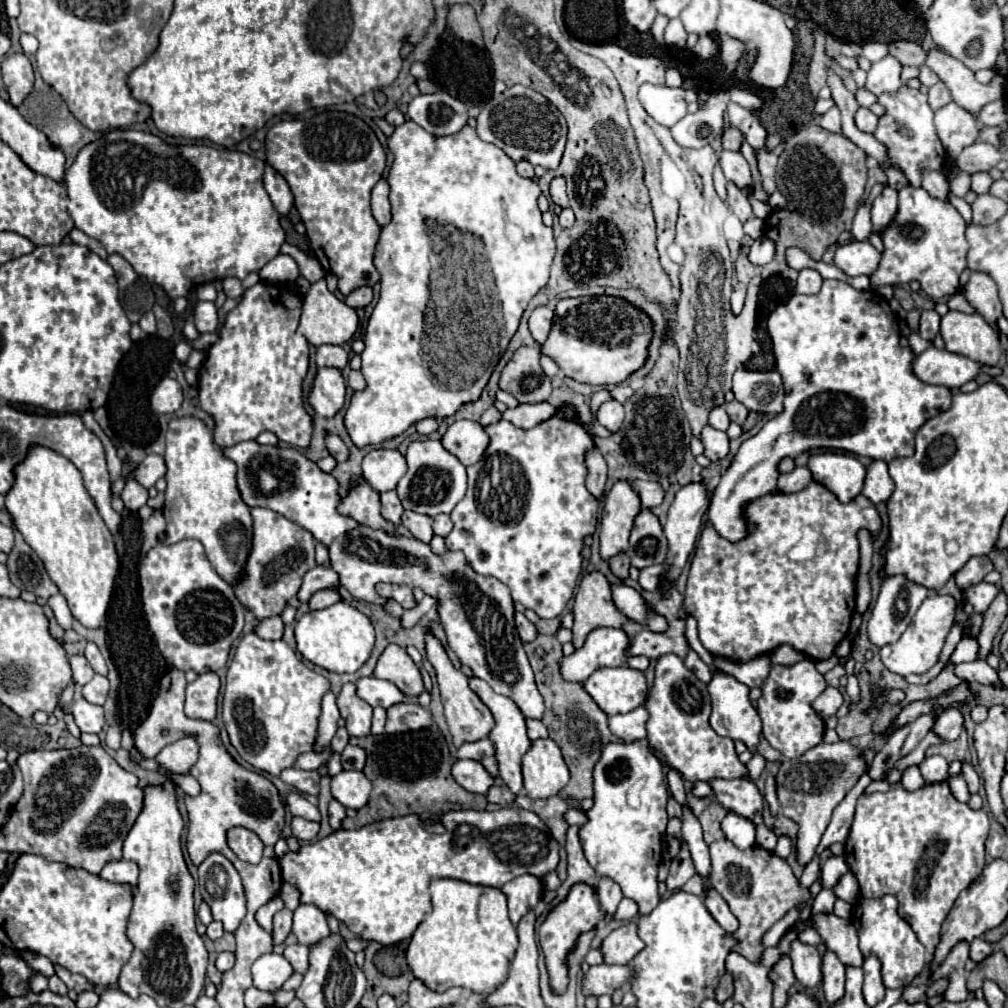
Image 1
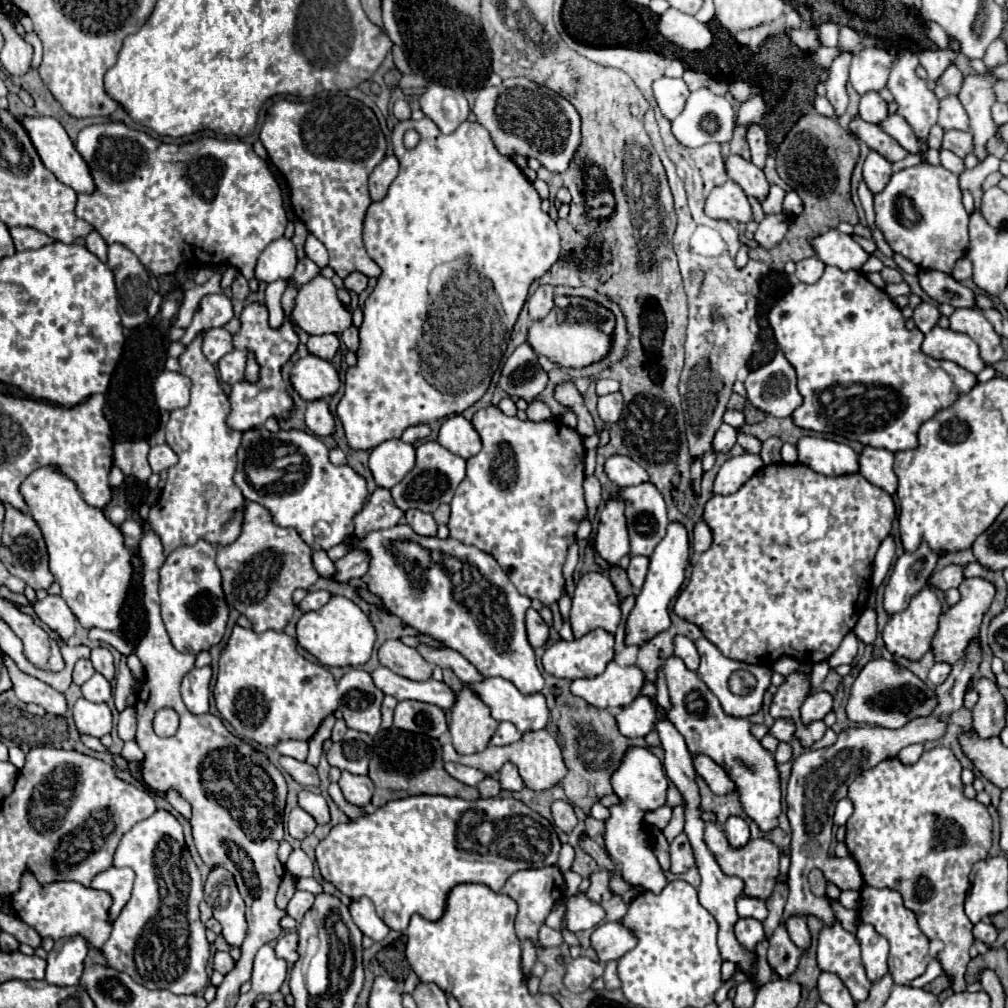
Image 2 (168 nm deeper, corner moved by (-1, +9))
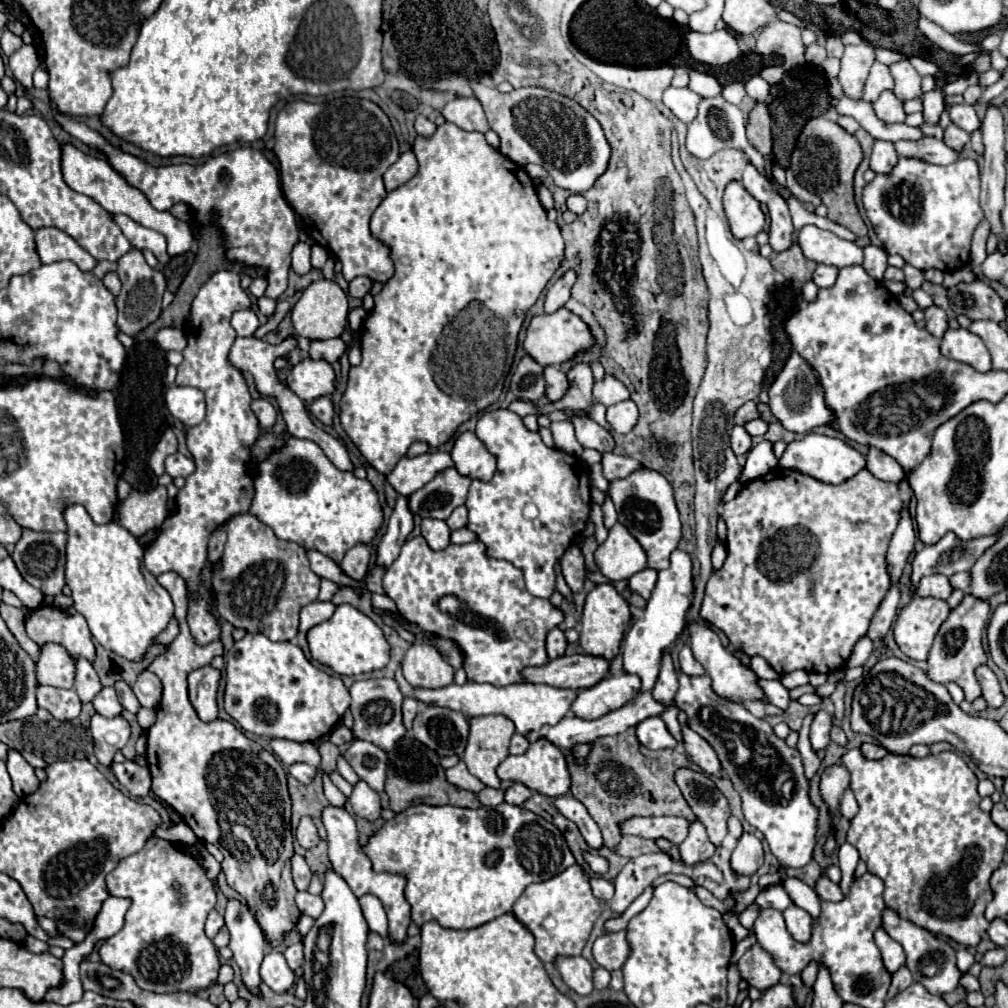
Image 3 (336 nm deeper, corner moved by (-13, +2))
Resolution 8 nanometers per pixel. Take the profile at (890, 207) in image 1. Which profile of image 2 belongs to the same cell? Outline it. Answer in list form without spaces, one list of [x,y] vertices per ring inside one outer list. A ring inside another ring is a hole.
[[[870,150],[868,158],[864,160],[862,176],[864,176],[864,182],[868,184],[868,188],[876,194],[886,186],[888,178],[892,176],[892,164],[882,154]]]

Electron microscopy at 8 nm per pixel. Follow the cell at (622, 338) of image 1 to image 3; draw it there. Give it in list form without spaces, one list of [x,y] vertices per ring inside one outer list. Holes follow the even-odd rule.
[[[566,307],[558,309],[552,315],[544,313],[544,315],[532,317],[530,327],[526,331],[526,339],[524,339],[526,353],[532,359],[536,359],[540,365],[544,365],[544,367],[548,367],[548,365],[558,367],[558,365],[574,359],[578,353],[588,351],[590,347],[594,347],[594,337],[592,337],[590,327],[578,315],[574,315],[572,311],[568,311]]]

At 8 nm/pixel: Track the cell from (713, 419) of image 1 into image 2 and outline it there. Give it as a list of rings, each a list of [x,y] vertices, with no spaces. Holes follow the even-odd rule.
[[[726,410],[726,414],[724,414],[724,422],[730,424],[730,426],[734,426],[734,428],[742,428],[742,426],[746,424],[746,420],[744,420],[744,412],[738,412],[738,410]]]

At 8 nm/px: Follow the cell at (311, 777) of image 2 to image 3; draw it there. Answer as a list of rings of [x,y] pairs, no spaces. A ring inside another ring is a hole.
[[[294,763],[294,765],[290,765],[290,773],[300,781],[300,783],[312,783],[314,781],[314,777],[316,777],[316,769],[314,767],[310,767],[310,765],[306,765],[306,763]]]

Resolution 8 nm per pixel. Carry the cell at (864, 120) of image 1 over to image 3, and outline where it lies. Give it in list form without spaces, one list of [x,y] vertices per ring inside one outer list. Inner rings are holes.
[[[884,91],[874,103],[874,113],[878,119],[886,121],[886,123],[904,123],[904,109],[902,109],[902,101],[892,93],[892,91]]]

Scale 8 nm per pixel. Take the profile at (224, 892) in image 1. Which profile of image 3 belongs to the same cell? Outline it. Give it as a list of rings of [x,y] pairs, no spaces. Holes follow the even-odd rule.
[[[228,899],[226,911],[224,911],[224,921],[230,931],[230,949],[234,953],[234,961],[242,969],[244,983],[252,993],[258,991],[260,983],[260,963],[264,955],[268,953],[268,947],[264,943],[264,933],[260,925],[256,923],[254,915],[250,913],[248,905],[244,905],[238,899]],[[264,945],[264,947],[262,947]],[[264,951],[264,955],[262,955]]]

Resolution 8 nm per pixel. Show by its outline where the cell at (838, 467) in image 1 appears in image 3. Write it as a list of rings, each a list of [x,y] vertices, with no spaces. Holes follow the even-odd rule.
[[[808,433],[804,439],[788,443],[788,447],[784,451],[784,457],[780,459],[780,465],[786,467],[786,469],[794,469],[794,471],[800,471],[804,475],[810,475],[810,477],[814,477],[822,483],[838,485],[838,483],[844,483],[844,481],[852,479],[860,469],[864,469],[866,459],[854,447],[846,445],[844,441],[840,441],[836,437]]]

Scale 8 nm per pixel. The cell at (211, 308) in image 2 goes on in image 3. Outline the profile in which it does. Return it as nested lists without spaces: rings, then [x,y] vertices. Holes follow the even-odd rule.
[[[240,309],[232,315],[232,327],[240,337],[250,337],[258,329],[258,317],[252,309]]]

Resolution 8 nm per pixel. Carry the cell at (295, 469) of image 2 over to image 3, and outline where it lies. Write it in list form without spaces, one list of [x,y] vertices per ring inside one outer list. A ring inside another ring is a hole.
[[[288,437],[280,449],[272,451],[264,461],[260,461],[254,489],[256,495],[250,513],[264,521],[278,539],[294,541],[306,549],[320,551],[338,563],[342,561],[344,553],[356,543],[370,543],[382,525],[382,507],[372,483],[368,479],[354,477],[354,473],[350,471],[336,469],[324,455],[320,445],[308,439]]]

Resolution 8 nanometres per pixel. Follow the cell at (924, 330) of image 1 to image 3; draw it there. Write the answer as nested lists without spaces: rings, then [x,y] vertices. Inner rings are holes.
[[[932,305],[932,307],[928,307],[928,309],[924,311],[924,315],[926,315],[926,329],[928,329],[934,337],[940,339],[940,337],[944,335],[944,331],[948,329],[946,313],[944,313],[940,307]]]

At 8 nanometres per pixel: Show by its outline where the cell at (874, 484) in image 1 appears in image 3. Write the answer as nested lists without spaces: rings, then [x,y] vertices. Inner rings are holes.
[[[870,447],[868,455],[866,455],[866,469],[876,477],[876,479],[882,479],[882,481],[888,481],[888,483],[894,483],[894,485],[900,485],[904,479],[906,479],[906,473],[902,469],[902,465],[888,457],[884,451],[880,449],[874,449]]]

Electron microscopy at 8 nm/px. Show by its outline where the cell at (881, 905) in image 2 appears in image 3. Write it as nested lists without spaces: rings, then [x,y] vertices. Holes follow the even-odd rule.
[[[886,907],[884,913],[882,913],[882,927],[884,927],[884,931],[892,939],[896,939],[904,947],[906,967],[912,971],[914,981],[922,983],[932,995],[944,995],[944,993],[950,993],[950,991],[954,991],[958,987],[958,979],[960,979],[962,973],[956,967],[956,953],[954,953],[954,949],[944,939],[932,935],[930,931],[918,927],[916,923],[908,921],[908,919],[902,919],[890,907]]]

